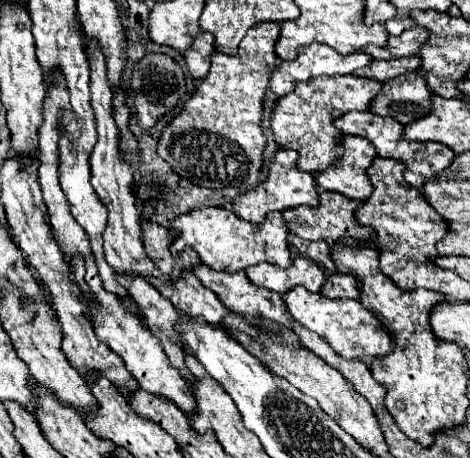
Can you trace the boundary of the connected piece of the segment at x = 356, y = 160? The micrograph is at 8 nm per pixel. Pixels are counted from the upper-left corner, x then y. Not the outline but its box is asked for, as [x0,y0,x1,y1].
[314,136,376,200]

